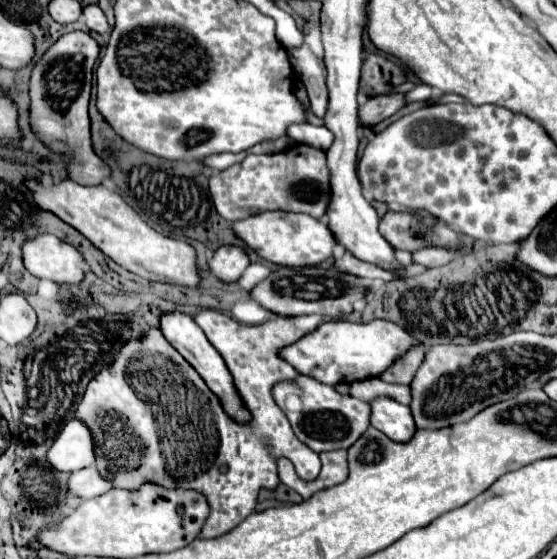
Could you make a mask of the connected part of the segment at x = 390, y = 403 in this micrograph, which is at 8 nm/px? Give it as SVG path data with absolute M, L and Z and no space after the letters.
M377 398L371 404L371 424L393 442L409 442L417 432L409 406L389 398Z

